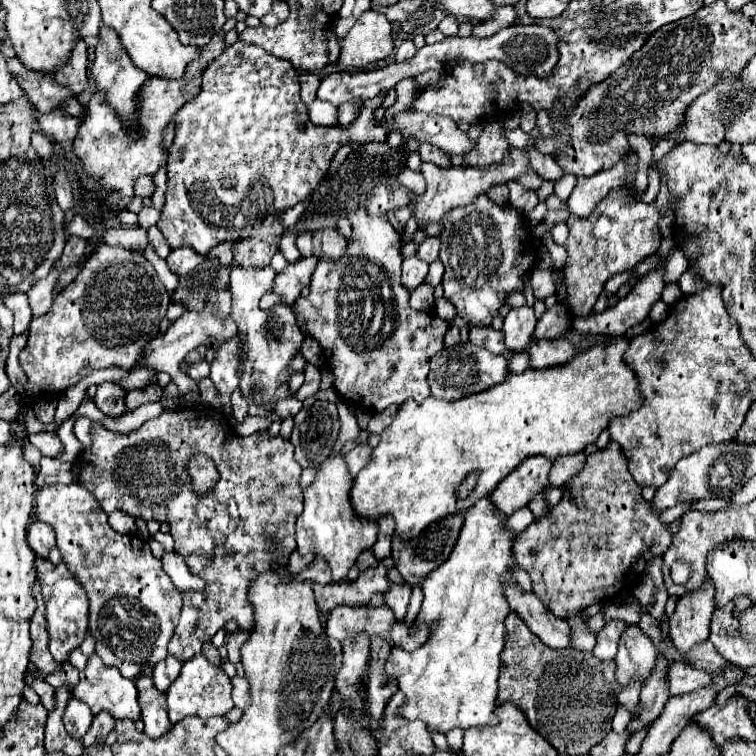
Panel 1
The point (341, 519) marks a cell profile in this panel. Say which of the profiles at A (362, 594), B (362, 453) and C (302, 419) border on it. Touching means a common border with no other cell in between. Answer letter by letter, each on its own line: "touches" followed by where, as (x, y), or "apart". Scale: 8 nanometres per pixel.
A: touches (339, 582)
B: touches (347, 467)
C: touches (322, 461)

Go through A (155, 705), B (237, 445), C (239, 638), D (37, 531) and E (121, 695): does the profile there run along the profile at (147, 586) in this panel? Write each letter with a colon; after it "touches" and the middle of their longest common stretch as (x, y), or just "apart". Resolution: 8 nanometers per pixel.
A: touches (143, 675)
B: touches (94, 496)
C: apart
D: touches (50, 526)
E: touches (113, 666)

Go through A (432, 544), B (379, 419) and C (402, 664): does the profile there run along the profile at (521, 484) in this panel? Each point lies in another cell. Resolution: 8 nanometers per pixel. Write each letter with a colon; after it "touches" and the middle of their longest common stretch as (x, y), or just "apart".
A: apart
B: apart
C: touches (497, 507)

